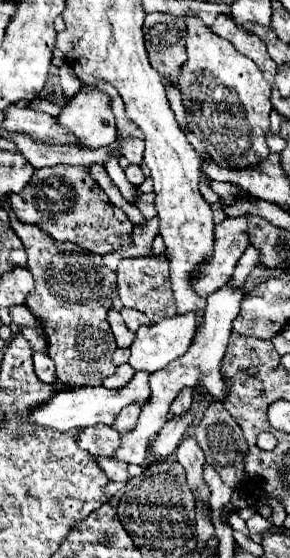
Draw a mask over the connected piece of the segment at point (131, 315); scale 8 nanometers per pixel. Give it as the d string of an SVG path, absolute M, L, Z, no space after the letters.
M124 308L124 310L122 310L122 318L124 318L124 322L126 322L128 330L132 330L132 332L136 332L140 326L150 326L148 316L146 316L146 314L140 314L138 310Z

